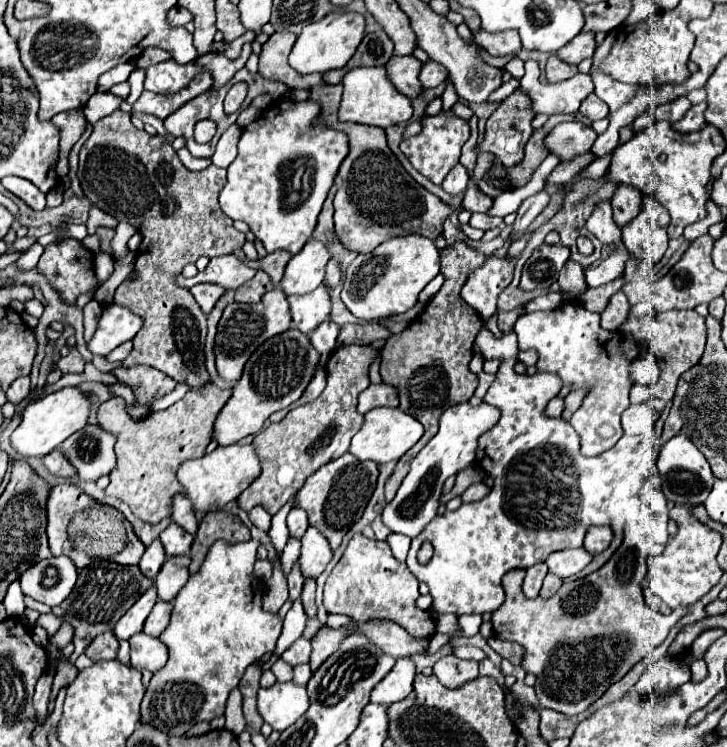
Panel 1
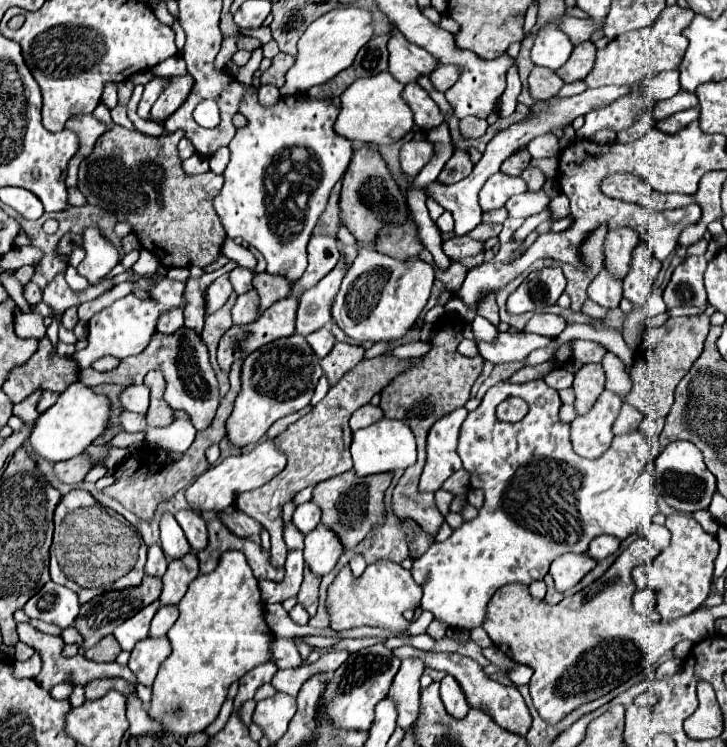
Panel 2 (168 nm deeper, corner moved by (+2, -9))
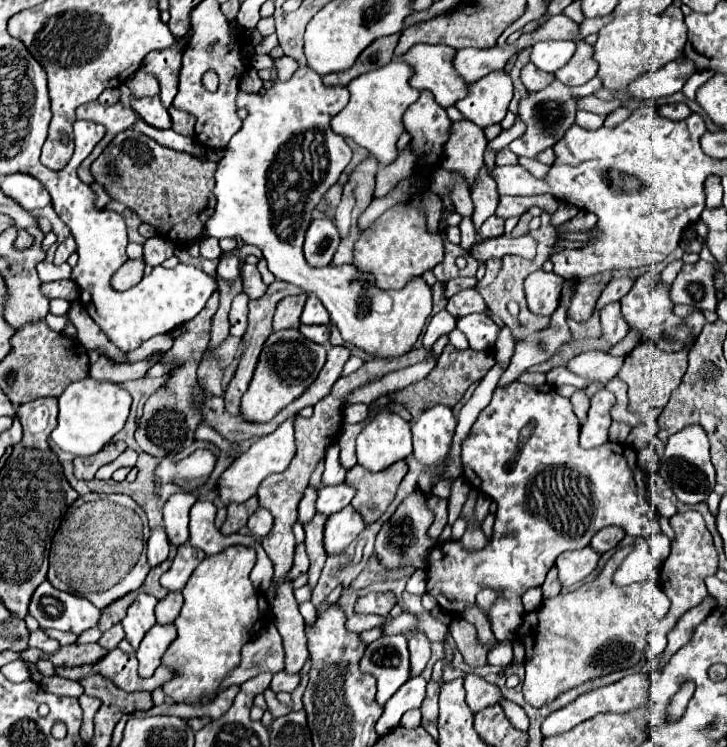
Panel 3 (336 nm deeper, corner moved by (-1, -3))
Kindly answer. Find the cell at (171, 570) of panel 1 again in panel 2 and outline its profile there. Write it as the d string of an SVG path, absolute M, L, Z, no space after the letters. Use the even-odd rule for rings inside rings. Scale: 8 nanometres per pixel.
M190 551L186 557L170 561L166 573L162 575L162 595L160 603L162 605L178 605L180 599L184 597L188 585L192 579L198 577L198 559L196 553Z

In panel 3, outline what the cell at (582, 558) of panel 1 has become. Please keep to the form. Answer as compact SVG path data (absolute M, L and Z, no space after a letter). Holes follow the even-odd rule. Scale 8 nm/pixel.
M591 547L561 553L555 561L555 565L559 569L561 585L569 587L569 585L583 581L597 567L597 561L599 561L599 553L595 553Z

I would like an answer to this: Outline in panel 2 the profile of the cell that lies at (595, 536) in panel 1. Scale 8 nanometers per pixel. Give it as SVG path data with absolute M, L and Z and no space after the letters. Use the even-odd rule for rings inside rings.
M598 535L590 541L590 547L588 547L588 555L596 561L600 559L606 559L608 555L612 555L620 545L620 539L612 537L612 535Z

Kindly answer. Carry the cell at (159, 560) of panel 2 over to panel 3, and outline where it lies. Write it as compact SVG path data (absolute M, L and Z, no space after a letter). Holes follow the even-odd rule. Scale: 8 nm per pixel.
M155 527L151 531L151 537L147 539L147 559L149 559L151 567L163 563L169 557L169 551L171 551L171 545L169 545L165 529L163 527Z

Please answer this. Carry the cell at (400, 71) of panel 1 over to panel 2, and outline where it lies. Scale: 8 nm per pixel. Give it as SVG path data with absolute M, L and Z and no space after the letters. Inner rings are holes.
M412 81L404 87L402 97L414 113L414 123L418 127L422 127L422 131L428 131L428 129L432 129L432 127L436 127L444 121L444 117L440 115L440 109L434 103L434 99L416 81Z

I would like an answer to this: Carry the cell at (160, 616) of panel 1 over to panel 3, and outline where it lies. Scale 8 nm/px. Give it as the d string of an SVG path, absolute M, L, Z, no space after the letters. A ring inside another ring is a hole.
M169 593L163 601L157 603L155 607L155 617L157 617L157 623L159 625L167 625L167 623L173 623L175 617L179 615L183 607L183 595L181 593Z

